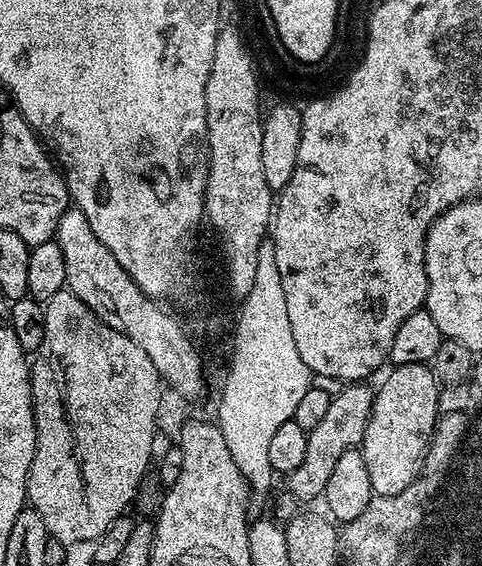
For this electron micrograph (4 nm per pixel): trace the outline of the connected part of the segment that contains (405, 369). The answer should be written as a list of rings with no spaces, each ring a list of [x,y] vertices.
[[[397,365],[375,389],[375,402],[365,427],[361,452],[369,467],[372,494],[397,495],[419,479],[427,448],[441,414],[441,386],[427,365]]]

